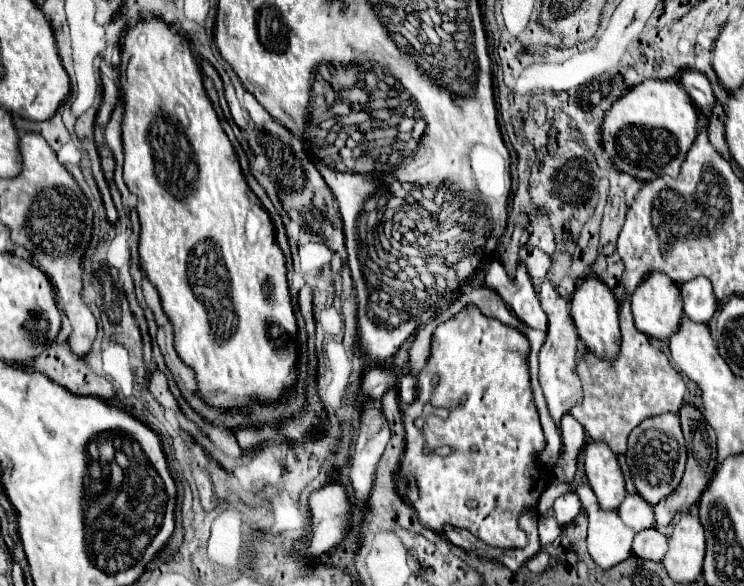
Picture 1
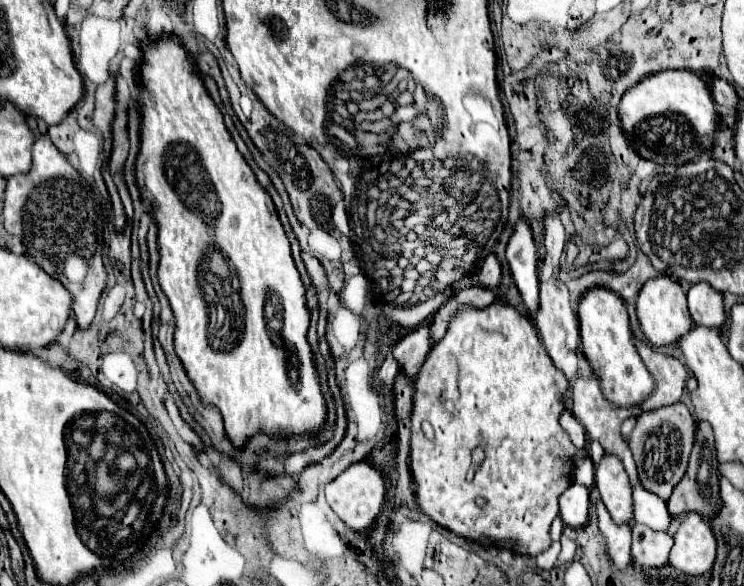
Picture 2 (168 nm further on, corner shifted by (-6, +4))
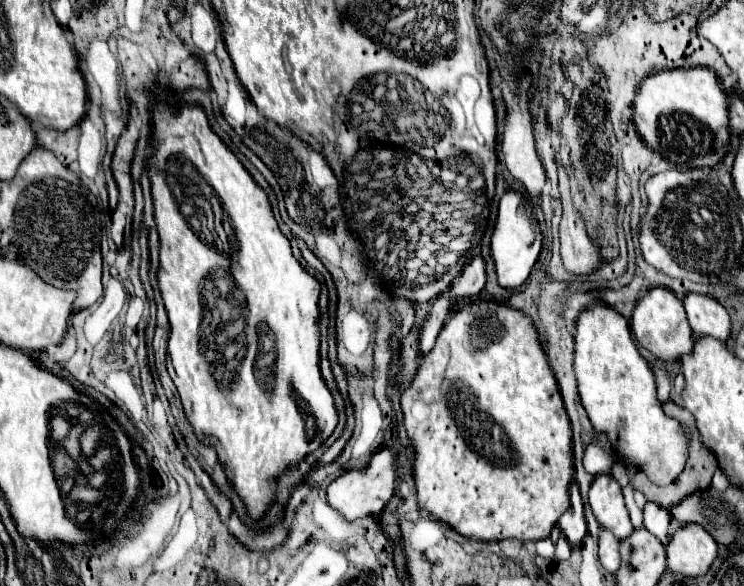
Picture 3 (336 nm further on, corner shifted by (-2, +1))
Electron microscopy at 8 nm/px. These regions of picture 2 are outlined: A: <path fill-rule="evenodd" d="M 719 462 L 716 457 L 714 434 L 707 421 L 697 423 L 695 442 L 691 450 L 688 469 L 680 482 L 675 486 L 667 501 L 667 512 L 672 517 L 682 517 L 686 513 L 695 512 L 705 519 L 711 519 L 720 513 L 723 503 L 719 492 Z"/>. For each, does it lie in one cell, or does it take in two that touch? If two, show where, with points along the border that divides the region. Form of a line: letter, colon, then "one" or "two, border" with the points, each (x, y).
A: one

